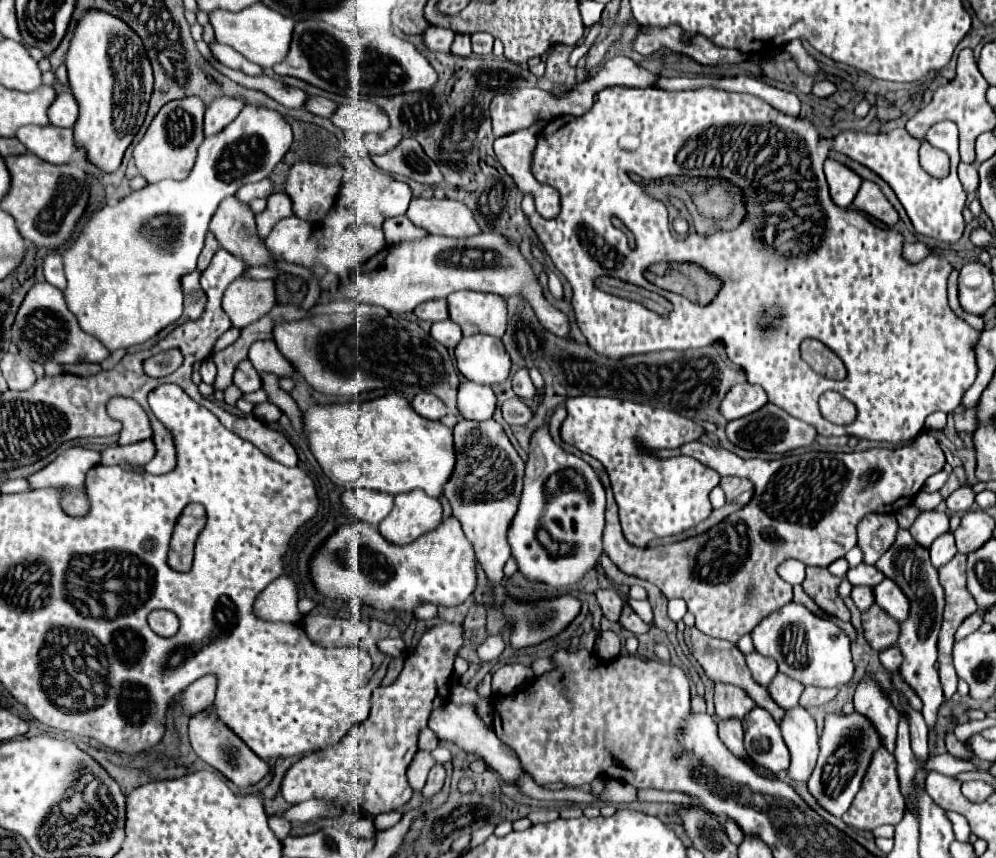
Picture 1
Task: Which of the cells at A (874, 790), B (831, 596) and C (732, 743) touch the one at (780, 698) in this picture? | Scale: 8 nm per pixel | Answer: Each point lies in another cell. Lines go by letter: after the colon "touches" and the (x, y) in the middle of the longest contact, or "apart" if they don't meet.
A: apart
B: apart
C: apart

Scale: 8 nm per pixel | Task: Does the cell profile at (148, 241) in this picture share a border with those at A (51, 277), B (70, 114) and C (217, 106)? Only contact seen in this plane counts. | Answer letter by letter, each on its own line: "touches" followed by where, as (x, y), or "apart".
A: touches (63, 271)
B: apart
C: touches (227, 124)

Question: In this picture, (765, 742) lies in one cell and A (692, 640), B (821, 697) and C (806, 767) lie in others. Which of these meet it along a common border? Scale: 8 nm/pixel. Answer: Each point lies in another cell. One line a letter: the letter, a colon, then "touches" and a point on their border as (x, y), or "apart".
A: touches (768, 712)
B: apart
C: touches (785, 743)

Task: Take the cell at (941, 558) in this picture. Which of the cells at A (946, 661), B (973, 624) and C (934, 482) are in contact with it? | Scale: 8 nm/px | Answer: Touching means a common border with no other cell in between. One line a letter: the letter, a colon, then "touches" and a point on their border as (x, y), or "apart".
A: touches (948, 561)
B: apart
C: apart

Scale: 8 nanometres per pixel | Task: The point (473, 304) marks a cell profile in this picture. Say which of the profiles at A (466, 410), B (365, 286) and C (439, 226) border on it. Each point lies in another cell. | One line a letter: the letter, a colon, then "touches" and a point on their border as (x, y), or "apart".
A: apart
B: touches (476, 291)
C: apart

